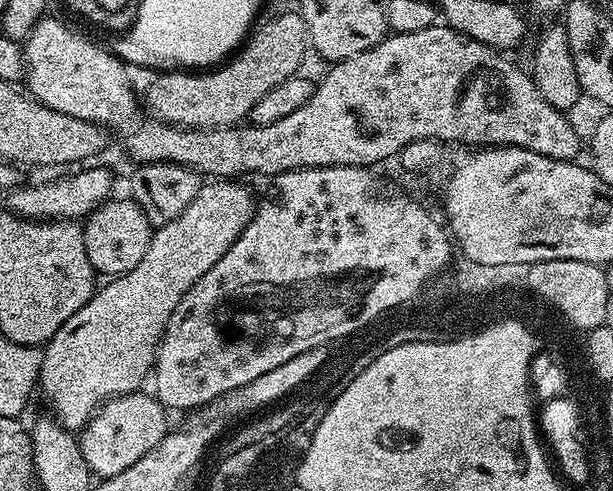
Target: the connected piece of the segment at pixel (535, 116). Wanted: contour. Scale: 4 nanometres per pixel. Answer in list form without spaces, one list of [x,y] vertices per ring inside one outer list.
[[[50,18],[39,19],[24,40],[24,83],[30,86],[29,94],[54,111],[97,123],[110,133],[115,131],[138,165],[179,163],[203,176],[226,181],[231,177],[246,177],[242,175],[273,177],[301,167],[373,168],[374,163],[382,163],[393,155],[395,158],[409,143],[421,139],[443,144],[474,143],[470,145],[478,149],[487,145],[523,147],[544,157],[571,161],[579,158],[578,150],[584,147],[583,140],[582,143],[578,140],[577,129],[566,120],[567,116],[540,97],[540,89],[536,89],[533,78],[527,72],[525,75],[510,57],[445,25],[420,29],[420,33],[387,34],[372,49],[333,64],[329,68],[331,71],[322,80],[317,80],[312,97],[308,97],[296,113],[288,113],[288,117],[273,125],[235,125],[196,131],[192,127],[175,127],[172,123],[148,117],[140,106],[139,96],[138,99],[134,96],[134,87],[126,72],[129,71],[127,64],[113,50],[106,48],[105,51],[80,32]]]

